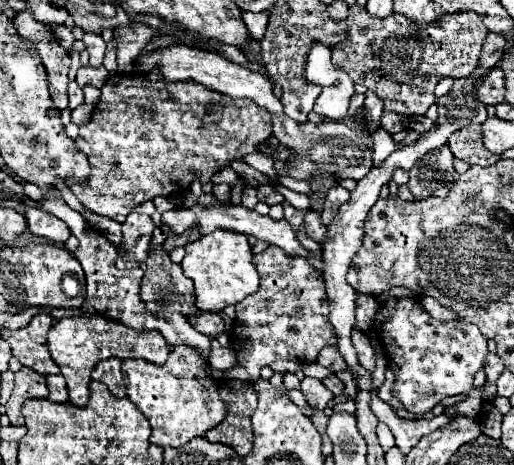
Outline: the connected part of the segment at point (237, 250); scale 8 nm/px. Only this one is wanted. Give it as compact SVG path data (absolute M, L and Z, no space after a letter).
M217 229L203 235L197 241L185 245L185 259L181 263L183 273L193 281L197 293L199 311L223 311L227 305L241 303L247 295L255 293L259 287L259 275L251 263L253 251L243 233L233 233Z

